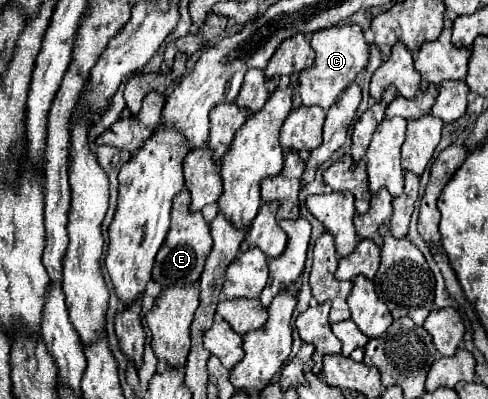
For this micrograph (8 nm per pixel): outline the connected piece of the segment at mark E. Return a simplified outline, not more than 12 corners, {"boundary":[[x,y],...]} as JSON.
{"boundary":[[172,202],[168,236],[152,278],[168,288],[196,284],[212,250],[210,226],[190,210]]}

